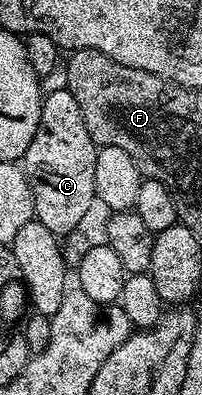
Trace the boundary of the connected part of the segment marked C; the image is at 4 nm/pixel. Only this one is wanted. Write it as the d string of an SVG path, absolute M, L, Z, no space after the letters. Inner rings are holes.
M65 88L44 95L41 102L39 127L31 147L23 158L25 178L31 187L33 212L47 231L64 235L82 224L81 220L95 205L95 159L98 145L93 142L83 123L83 111L75 103L75 95Z

